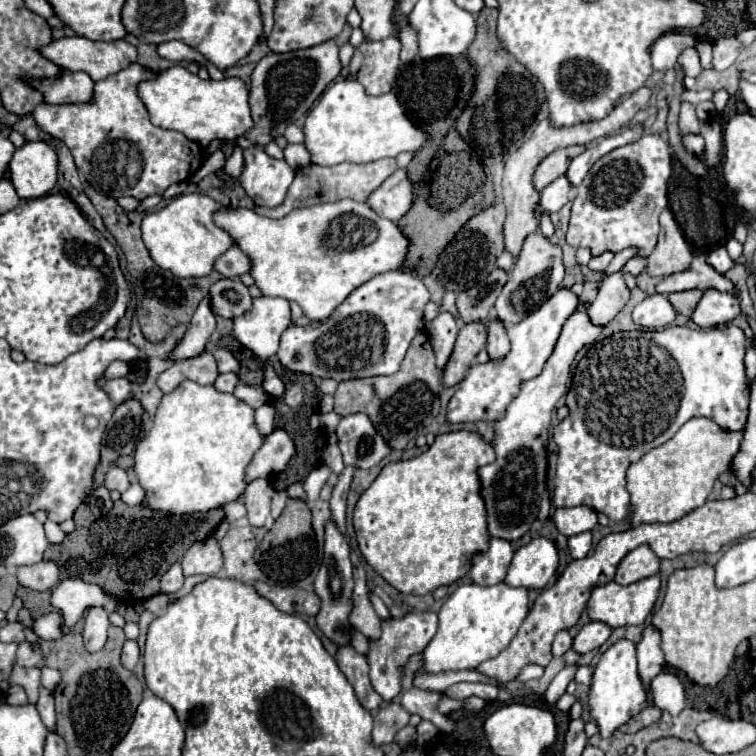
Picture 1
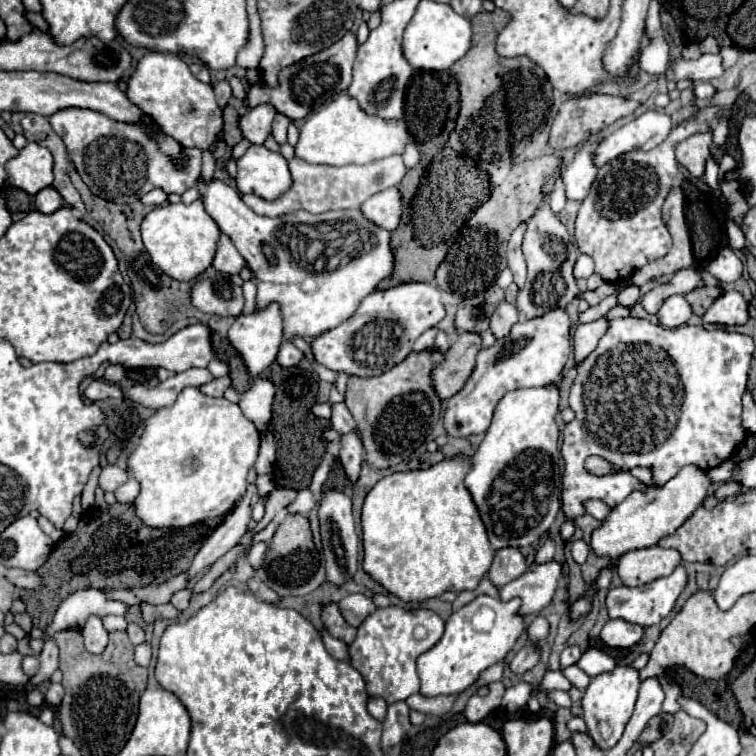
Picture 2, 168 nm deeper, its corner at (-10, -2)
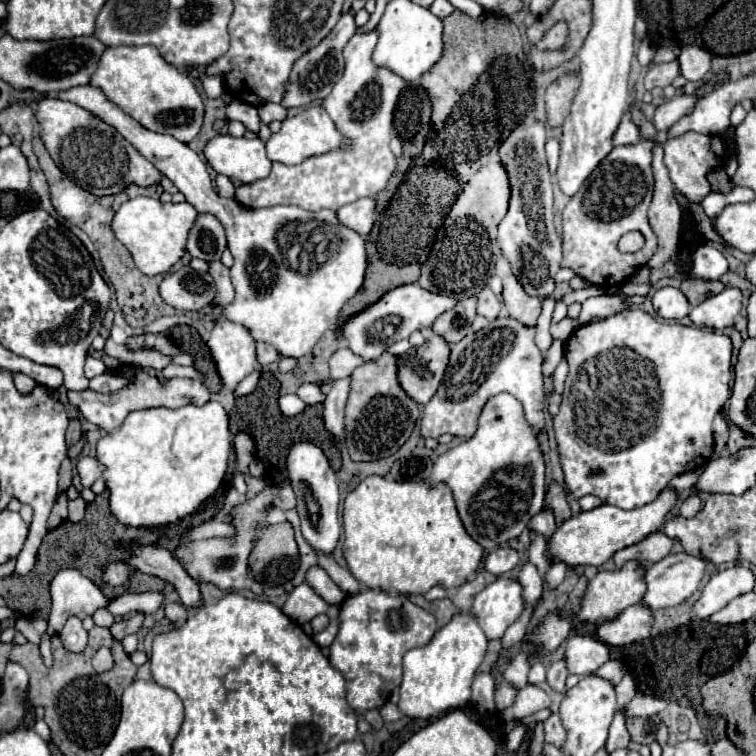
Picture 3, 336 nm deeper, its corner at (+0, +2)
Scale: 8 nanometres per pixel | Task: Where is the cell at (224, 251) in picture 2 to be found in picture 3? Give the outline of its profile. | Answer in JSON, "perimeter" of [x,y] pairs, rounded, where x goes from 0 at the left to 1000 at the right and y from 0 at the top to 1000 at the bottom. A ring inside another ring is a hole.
{"perimeter":[[[262,282],[262,290],[249,311],[246,332],[251,332],[254,340],[270,345],[291,345],[296,329],[299,329],[299,311],[294,295],[283,284]]]}

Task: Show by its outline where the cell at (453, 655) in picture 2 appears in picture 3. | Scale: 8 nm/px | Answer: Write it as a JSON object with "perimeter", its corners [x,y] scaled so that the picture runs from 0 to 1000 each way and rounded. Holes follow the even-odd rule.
{"perimeter":[[[616,811],[616,813],[603,813],[590,829],[585,829],[574,840],[574,845],[563,856],[540,861],[534,866],[534,898],[529,906],[529,927],[526,927],[526,938],[532,940],[532,946],[545,951],[566,951],[598,935],[616,935],[622,930],[622,903],[632,880],[638,877],[643,856],[646,856],[646,845],[638,840],[630,816],[624,811]]]}

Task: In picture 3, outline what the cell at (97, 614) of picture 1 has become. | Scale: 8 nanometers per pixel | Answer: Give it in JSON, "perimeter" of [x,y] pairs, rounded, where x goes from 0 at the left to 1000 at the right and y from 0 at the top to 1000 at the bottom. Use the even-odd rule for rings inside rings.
{"perimeter":[[[93,816],[85,827],[85,832],[77,837],[82,853],[95,861],[95,864],[106,864],[114,858],[116,851],[116,835],[108,829],[108,821],[101,816]]]}

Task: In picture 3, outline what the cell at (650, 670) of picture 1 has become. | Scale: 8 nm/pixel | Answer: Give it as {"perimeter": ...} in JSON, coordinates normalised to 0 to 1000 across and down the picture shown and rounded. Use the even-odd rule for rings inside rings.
{"perimeter":[[[817,940],[810,959],[807,959],[807,972],[804,972],[804,980],[802,980],[802,993],[810,996],[812,991],[828,991],[831,983],[833,983],[833,970],[828,964],[828,948]]]}

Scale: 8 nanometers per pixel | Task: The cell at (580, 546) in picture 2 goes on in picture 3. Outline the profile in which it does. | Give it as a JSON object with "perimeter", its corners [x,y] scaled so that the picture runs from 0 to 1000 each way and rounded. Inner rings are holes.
{"perimeter":[[[733,745],[733,747],[722,755],[722,774],[725,774],[725,779],[738,776],[738,774],[746,769],[746,761],[749,761],[749,747],[746,747],[746,745]]]}

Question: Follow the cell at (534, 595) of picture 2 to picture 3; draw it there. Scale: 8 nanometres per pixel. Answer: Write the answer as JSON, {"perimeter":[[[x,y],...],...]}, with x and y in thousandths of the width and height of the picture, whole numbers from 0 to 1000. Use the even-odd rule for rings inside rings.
{"perimeter":[[[656,766],[630,787],[624,800],[624,811],[646,845],[661,845],[690,806],[690,774],[677,766]]]}

